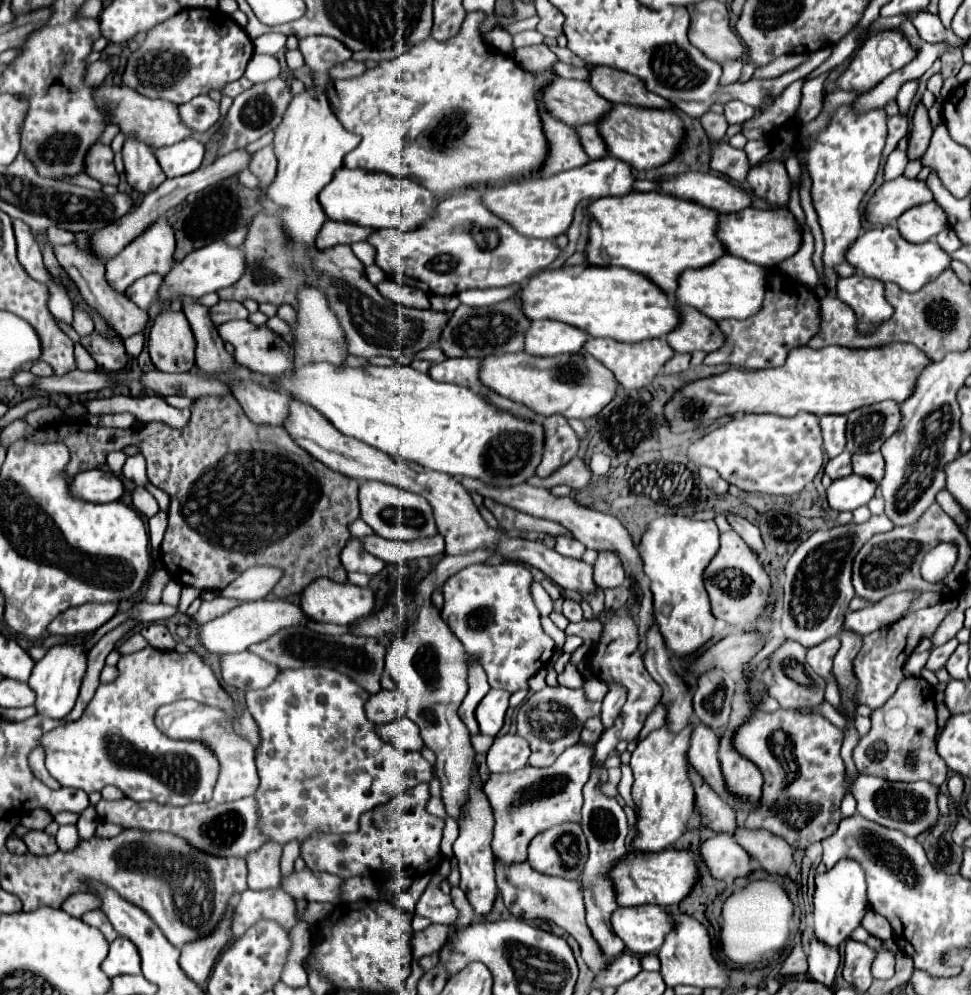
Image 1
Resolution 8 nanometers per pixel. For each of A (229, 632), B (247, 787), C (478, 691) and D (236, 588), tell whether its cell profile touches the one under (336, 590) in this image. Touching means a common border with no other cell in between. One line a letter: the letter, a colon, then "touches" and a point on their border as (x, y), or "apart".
A: touches (304, 613)
B: apart
C: apart
D: apart

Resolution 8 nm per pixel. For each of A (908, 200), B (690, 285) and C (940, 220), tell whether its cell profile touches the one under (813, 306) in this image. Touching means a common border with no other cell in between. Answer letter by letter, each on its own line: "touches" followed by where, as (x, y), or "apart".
A: apart
B: touches (757, 311)
C: apart

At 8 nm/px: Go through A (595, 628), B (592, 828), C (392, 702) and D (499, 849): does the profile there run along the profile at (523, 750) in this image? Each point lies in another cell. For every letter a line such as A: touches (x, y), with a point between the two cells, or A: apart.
A: apart
B: apart
C: apart
D: touches (509, 771)

